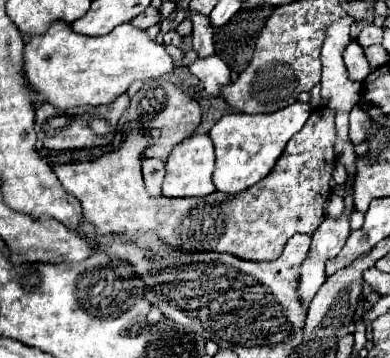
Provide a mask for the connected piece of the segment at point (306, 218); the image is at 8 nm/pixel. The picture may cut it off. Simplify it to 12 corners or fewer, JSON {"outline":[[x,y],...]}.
{"outline":[[334,113],[246,193],[148,195],[130,131],[54,167],[98,237],[274,261],[324,219]]}

